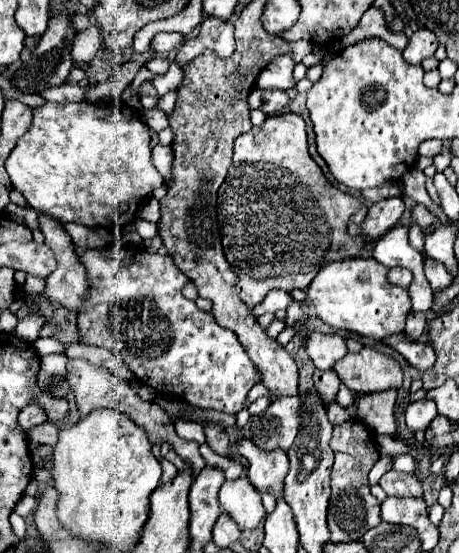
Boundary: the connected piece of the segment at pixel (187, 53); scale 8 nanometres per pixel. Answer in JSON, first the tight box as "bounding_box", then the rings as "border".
{"bounding_box":[176,16,234,66],"border":[[[210,16],[200,24],[200,32],[178,46],[176,62],[178,66],[186,66],[186,62],[198,58],[198,54],[212,50],[220,54],[220,58],[228,58],[234,52],[234,26],[232,22],[220,22],[218,18]]]}

